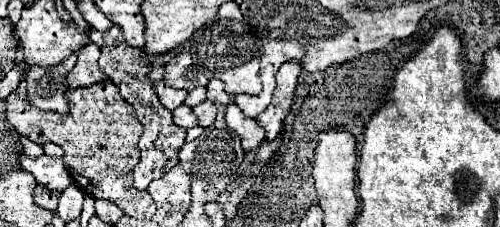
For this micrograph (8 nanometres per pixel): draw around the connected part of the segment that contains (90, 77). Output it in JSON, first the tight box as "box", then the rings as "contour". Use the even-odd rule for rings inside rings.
{"box":[65,42,107,88],"contour":[[[89,42],[79,52],[79,60],[73,66],[73,70],[67,74],[65,82],[67,82],[69,88],[85,88],[85,86],[91,86],[91,84],[99,84],[101,80],[107,80],[107,76],[103,76],[103,72],[99,70],[97,46],[93,42]]]}

